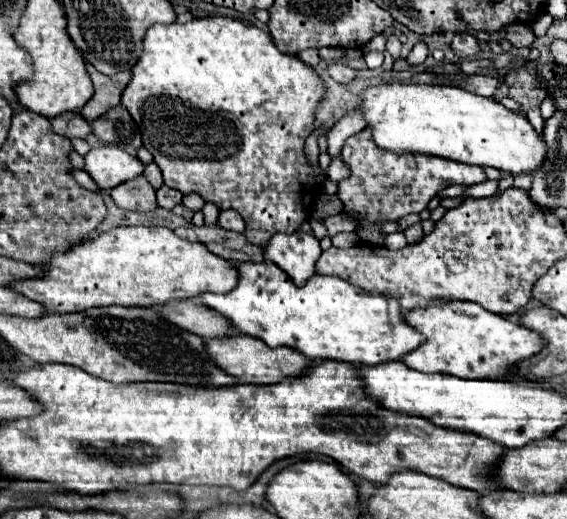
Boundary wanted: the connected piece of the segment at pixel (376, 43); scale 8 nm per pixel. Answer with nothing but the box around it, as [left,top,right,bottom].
[361,34,386,52]

